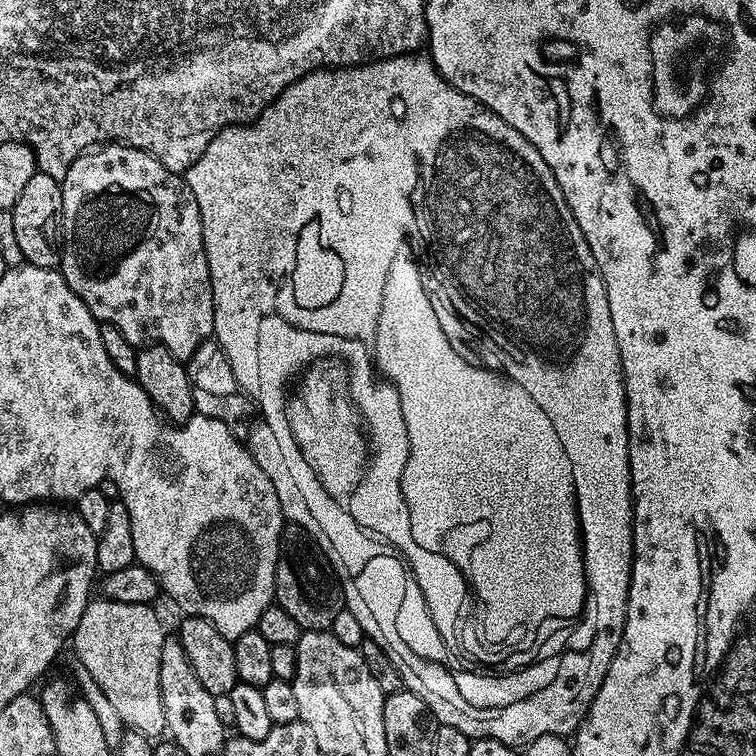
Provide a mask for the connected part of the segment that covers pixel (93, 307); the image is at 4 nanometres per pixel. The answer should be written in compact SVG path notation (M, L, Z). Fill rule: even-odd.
M109 142L76 159L60 189L64 227L58 268L70 290L86 302L86 310L101 324L113 324L126 342L161 344L174 358L187 362L202 342L213 339L214 298L203 248L202 214L185 177L166 170L140 148Z

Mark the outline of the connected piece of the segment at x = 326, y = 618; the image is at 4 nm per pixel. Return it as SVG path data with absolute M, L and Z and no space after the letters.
M285 523L284 534L280 538L280 557L276 567L275 603L279 604L301 630L322 632L331 629L334 617L346 607L345 589L335 567L328 565L329 557L316 542L296 524Z

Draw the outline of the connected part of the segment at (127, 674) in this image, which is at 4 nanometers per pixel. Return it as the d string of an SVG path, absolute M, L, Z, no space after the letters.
M105 598L89 599L86 610L82 610L82 618L78 618L78 626L70 637L70 648L76 651L75 659L86 666L86 670L90 670L90 678L94 678L98 686L102 686L102 694L106 694L106 699L114 705L125 729L149 738L160 735L163 737L166 732L166 710L162 706L162 690L158 686L158 662L162 662L162 642L166 638L166 632L154 608L151 603L130 605Z

